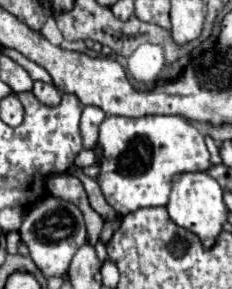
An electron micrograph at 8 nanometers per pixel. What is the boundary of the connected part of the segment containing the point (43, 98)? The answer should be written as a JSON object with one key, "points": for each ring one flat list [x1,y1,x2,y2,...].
{"points":[[35,82,33,86,33,94,37,96,39,102,43,102,45,106,57,106,61,102,61,92,45,82]]}

